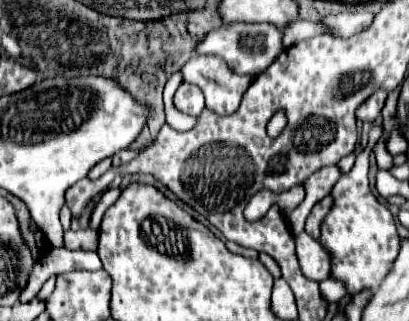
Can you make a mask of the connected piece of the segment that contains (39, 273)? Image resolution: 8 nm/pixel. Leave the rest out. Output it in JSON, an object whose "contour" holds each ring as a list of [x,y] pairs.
{"contour":[[[53,246],[49,256],[45,256],[41,262],[35,264],[35,268],[27,280],[27,288],[23,288],[23,292],[19,296],[19,302],[37,298],[39,288],[45,284],[47,278],[51,278],[55,274],[73,272],[73,270],[99,270],[99,268],[101,268],[101,260],[99,260],[97,252],[67,250],[67,248]]]}

